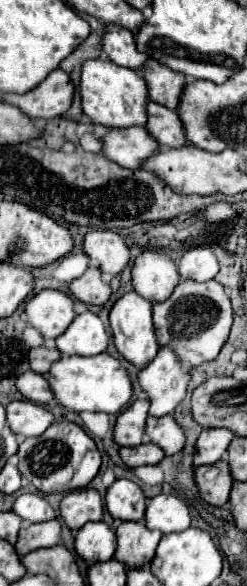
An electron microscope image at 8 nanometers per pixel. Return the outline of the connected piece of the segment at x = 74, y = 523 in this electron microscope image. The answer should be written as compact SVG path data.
M93 488L67 492L61 500L61 516L71 530L79 530L83 524L103 518L103 500Z

